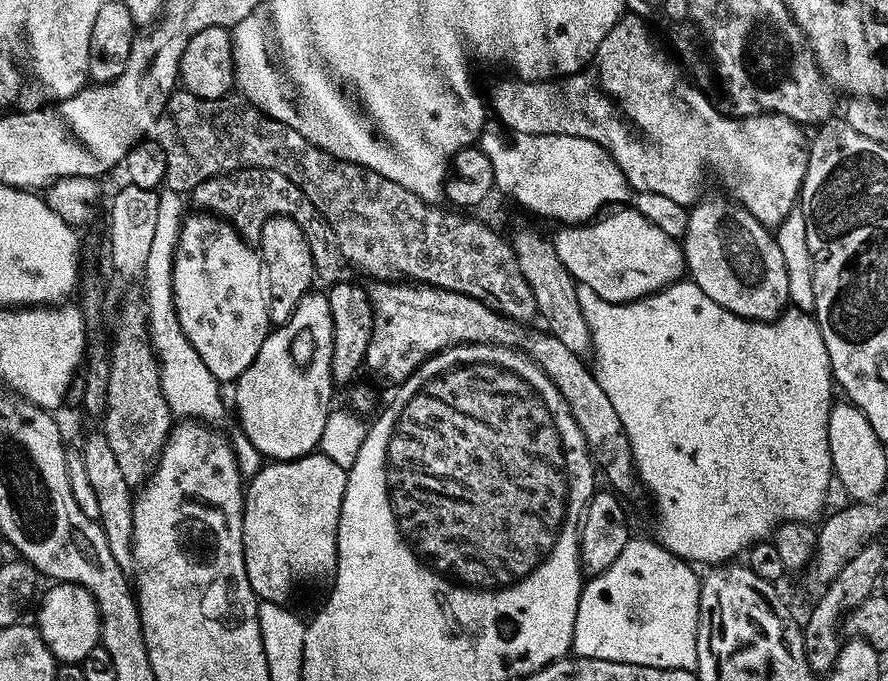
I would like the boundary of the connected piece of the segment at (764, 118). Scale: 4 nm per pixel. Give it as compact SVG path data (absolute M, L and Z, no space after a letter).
M625 14L621 16L619 22L614 26L612 33L604 40L604 44L600 47L599 55L595 57L593 63L587 68L572 73L571 76L561 76L550 80L521 80L519 78L511 78L512 80L504 80L492 92L492 100L490 96L490 106L494 111L494 116L501 120L505 129L521 132L522 134L538 134L539 136L573 136L574 138L586 138L590 142L594 142L598 146L602 146L612 155L613 162L622 170L622 174L626 178L629 189L636 192L649 192L650 194L663 194L665 198L671 198L673 202L678 202L685 206L691 206L701 199L700 192L700 171L703 170L704 164L716 168L716 172L720 175L720 180L725 184L727 195L740 204L750 214L754 214L754 218L758 218L758 222L762 222L765 228L772 230L776 225L790 215L797 207L800 198L800 187L804 181L806 174L806 166L808 165L808 146L809 137L804 137L804 132L797 121L791 120L786 116L777 116L774 112L765 112L762 116L733 116L727 111L715 108L698 89L697 85L679 68L681 65L668 57L669 49L659 44L652 37L652 32L648 29L648 24L640 16L631 16Z

